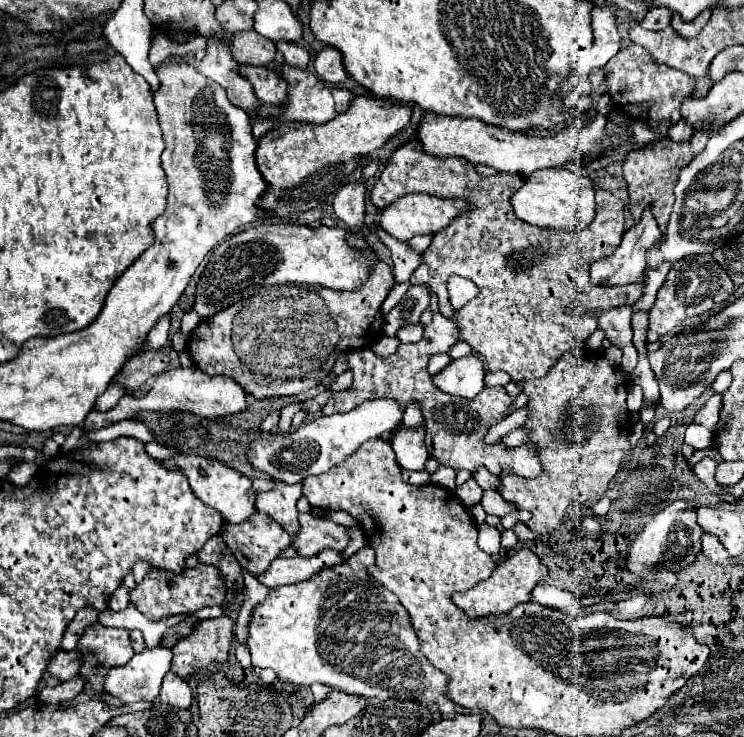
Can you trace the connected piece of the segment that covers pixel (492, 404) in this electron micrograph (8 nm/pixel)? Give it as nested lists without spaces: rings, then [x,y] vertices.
[[[439,312],[433,320],[425,326],[425,336],[417,344],[401,344],[393,356],[379,358],[373,354],[371,348],[357,348],[347,354],[349,370],[353,372],[353,382],[345,392],[333,394],[327,404],[321,408],[321,414],[335,414],[335,412],[349,412],[351,408],[359,406],[365,400],[375,398],[393,398],[399,402],[401,410],[405,410],[411,402],[421,406],[421,414],[425,418],[427,428],[427,450],[433,458],[439,460],[443,466],[451,466],[455,470],[469,470],[473,472],[479,466],[489,468],[489,472],[499,474],[503,470],[511,470],[525,478],[535,478],[541,474],[541,462],[537,458],[535,446],[519,446],[519,448],[505,448],[501,442],[487,446],[483,444],[483,436],[487,430],[503,420],[503,414],[509,410],[513,398],[507,396],[503,388],[483,388],[477,398],[465,400],[457,396],[449,396],[441,392],[432,382],[432,376],[427,367],[429,358],[433,354],[447,353],[457,342],[457,324]]]

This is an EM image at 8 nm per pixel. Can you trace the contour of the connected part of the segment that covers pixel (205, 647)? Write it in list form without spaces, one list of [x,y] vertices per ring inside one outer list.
[[[227,616],[207,618],[197,624],[191,636],[179,640],[173,650],[171,670],[185,678],[193,672],[207,670],[211,664],[225,664],[233,640],[233,622]]]

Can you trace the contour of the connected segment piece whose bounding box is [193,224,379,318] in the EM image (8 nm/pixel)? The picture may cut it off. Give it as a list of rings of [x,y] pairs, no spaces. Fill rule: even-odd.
[[[259,224],[253,228],[247,228],[245,232],[235,234],[235,240],[225,240],[213,250],[197,284],[193,310],[201,318],[209,318],[215,312],[235,302],[241,302],[243,298],[249,298],[263,288],[279,286],[279,284],[321,284],[331,290],[359,290],[367,282],[379,256],[373,248],[357,250],[349,246],[345,236],[347,236],[347,230],[339,226],[335,228],[319,226],[313,230],[309,226],[299,226],[299,224]]]

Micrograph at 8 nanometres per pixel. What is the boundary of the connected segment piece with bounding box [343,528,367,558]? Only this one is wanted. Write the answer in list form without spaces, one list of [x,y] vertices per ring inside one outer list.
[[[351,528],[349,530],[349,536],[351,536],[351,540],[349,540],[349,546],[345,548],[345,556],[349,558],[349,556],[353,556],[357,550],[361,550],[363,546],[365,546],[365,542],[367,542],[367,538],[365,538],[365,534],[363,534],[363,530],[359,530],[359,528]]]

